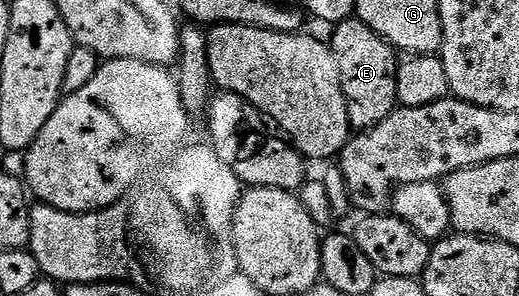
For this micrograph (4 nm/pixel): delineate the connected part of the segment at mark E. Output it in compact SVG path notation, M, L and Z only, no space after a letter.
M357 17L334 24L332 39L329 44L337 69L341 77L341 89L347 102L347 112L352 128L370 129L377 126L397 107L397 69L400 56L369 25Z

